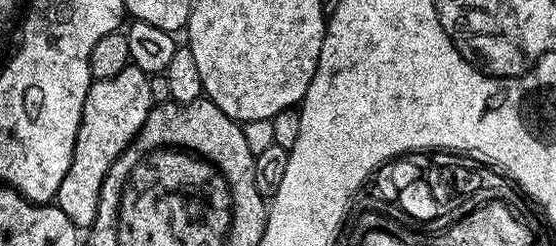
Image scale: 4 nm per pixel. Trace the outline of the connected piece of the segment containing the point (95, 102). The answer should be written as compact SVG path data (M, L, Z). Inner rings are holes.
M129 63L113 78L93 80L82 107L82 119L74 143L74 159L54 198L54 204L63 211L66 219L70 219L70 223L76 225L77 230L91 229L94 215L98 211L98 195L102 191L106 171L110 171L114 159L121 157L124 148L138 135L153 104L149 74L134 64Z

